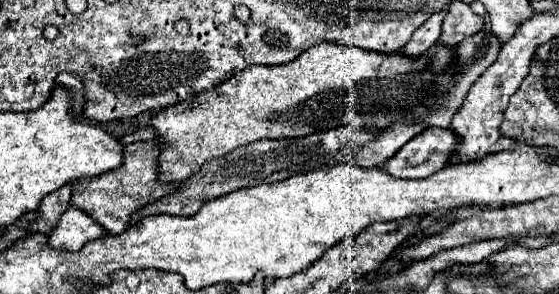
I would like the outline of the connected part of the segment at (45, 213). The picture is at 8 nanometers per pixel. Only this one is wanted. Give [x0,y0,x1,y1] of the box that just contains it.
[36,185,72,235]

